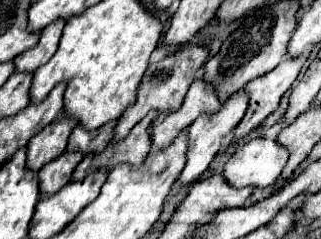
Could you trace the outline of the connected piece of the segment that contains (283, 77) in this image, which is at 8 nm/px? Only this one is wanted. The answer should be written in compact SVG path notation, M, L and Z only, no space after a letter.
M305 55L297 59L283 59L273 71L247 83L245 91L249 93L249 109L235 129L235 139L245 137L251 129L255 129L267 115L271 115L279 107L281 95L293 85L305 59Z

